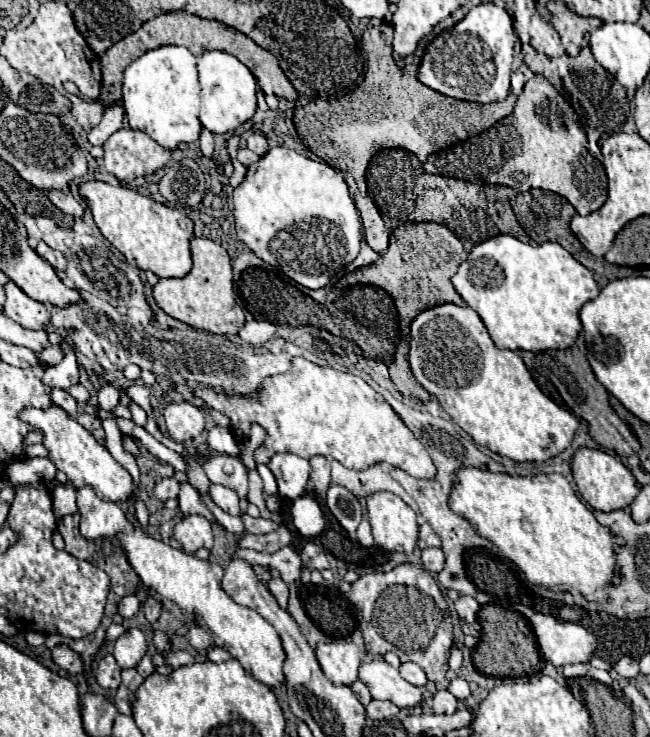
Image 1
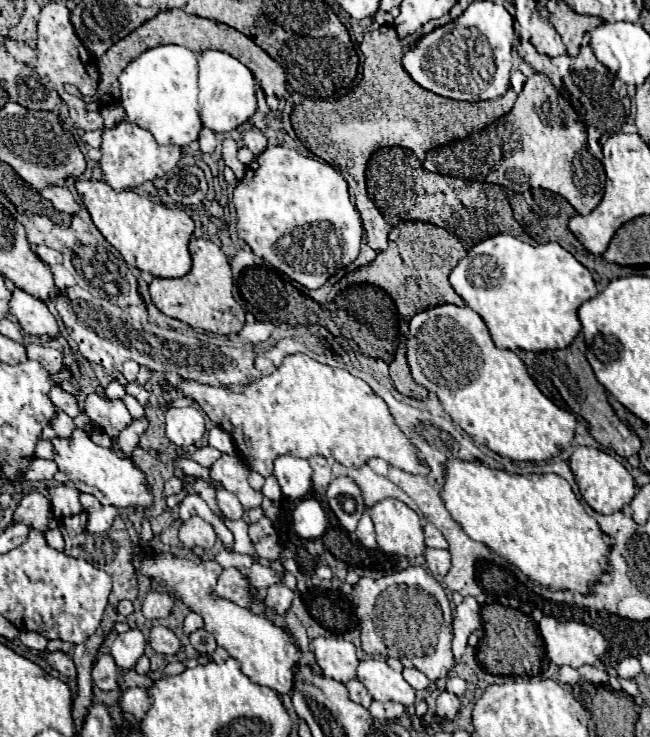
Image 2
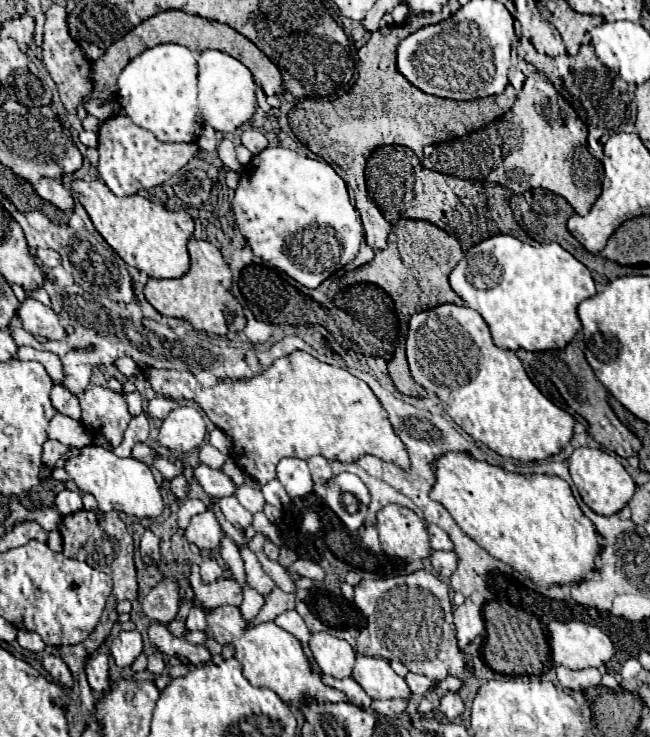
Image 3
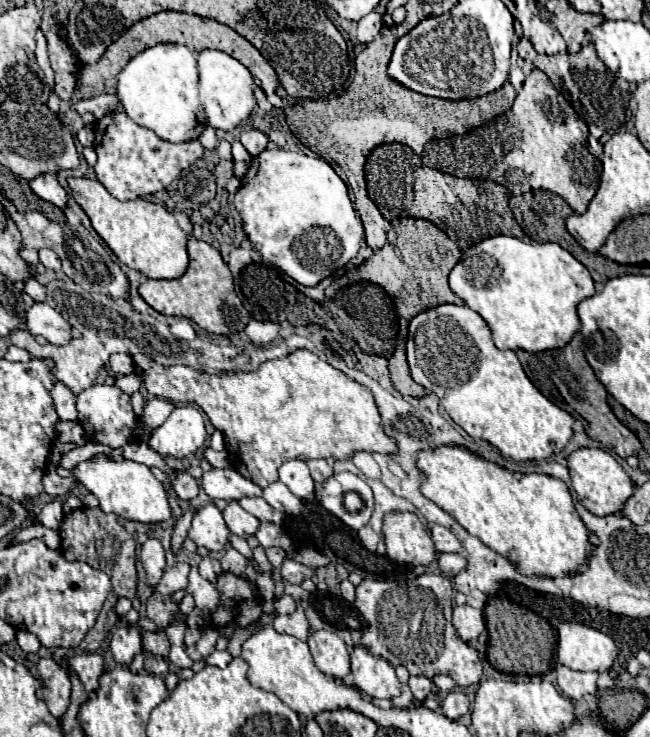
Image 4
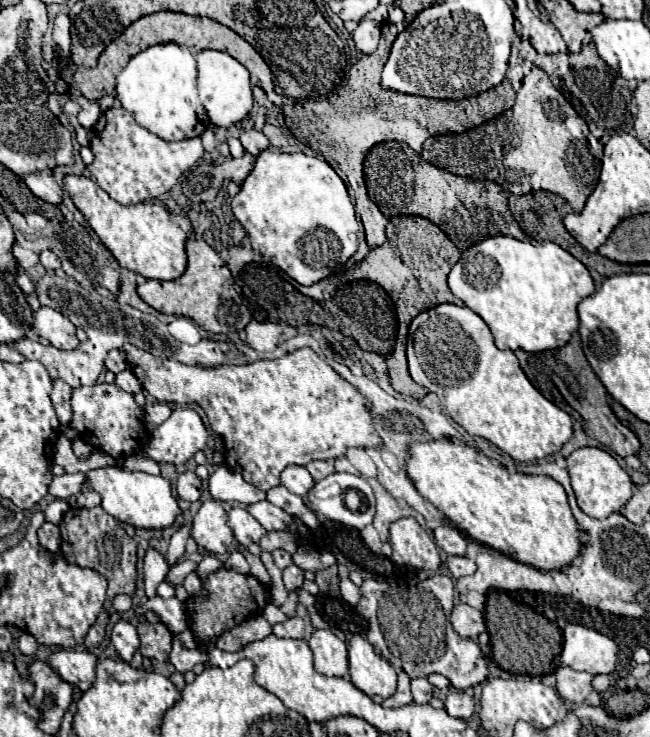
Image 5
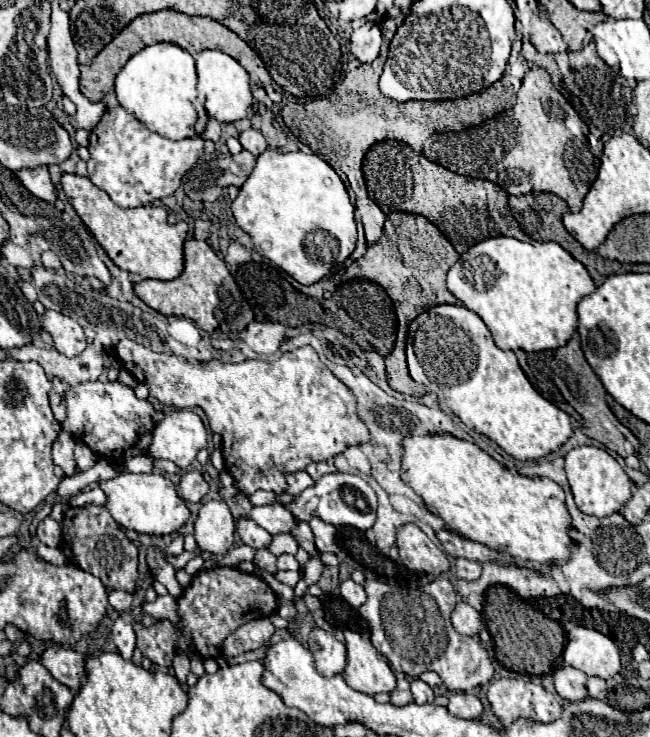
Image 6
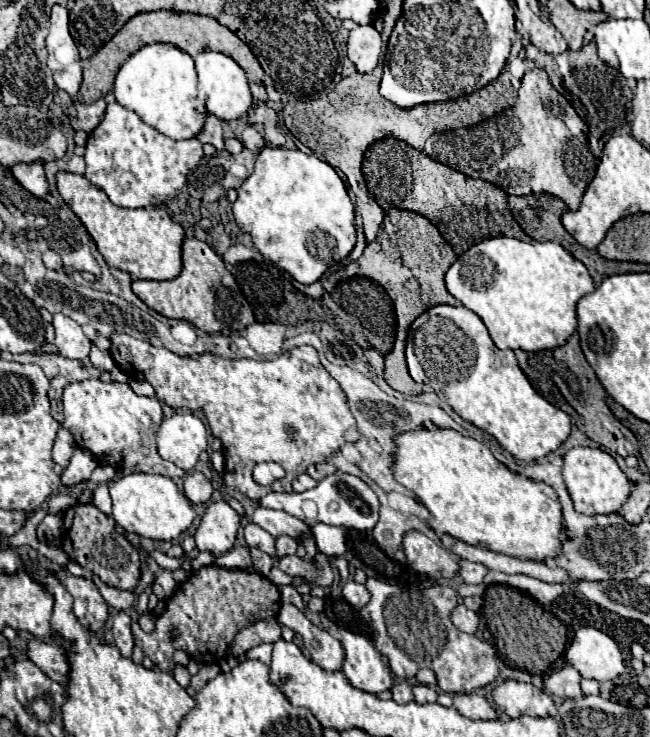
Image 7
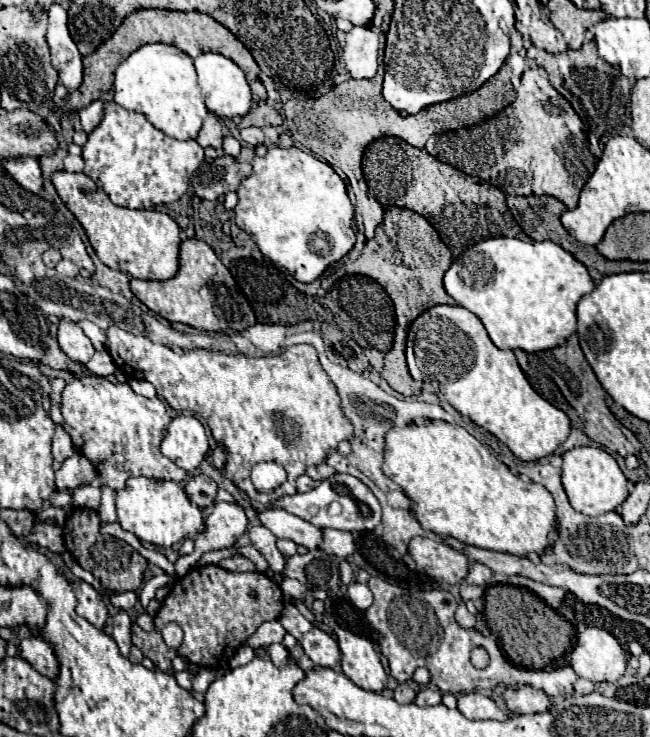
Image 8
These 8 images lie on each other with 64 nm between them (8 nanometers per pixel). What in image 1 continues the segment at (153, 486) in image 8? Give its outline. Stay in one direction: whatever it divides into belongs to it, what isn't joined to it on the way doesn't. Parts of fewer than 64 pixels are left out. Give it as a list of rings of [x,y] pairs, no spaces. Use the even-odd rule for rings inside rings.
[[[52,404],[50,408],[42,410],[42,408],[24,408],[24,412],[20,412],[20,420],[24,420],[26,424],[32,424],[32,428],[36,432],[40,432],[44,436],[42,444],[48,450],[48,458],[50,462],[66,472],[68,480],[80,488],[80,486],[92,486],[96,490],[96,494],[102,500],[110,500],[110,502],[122,502],[128,500],[132,494],[132,478],[130,474],[110,456],[110,452],[96,442],[96,438],[82,428],[72,416],[68,416],[68,412],[64,412],[64,408]]]

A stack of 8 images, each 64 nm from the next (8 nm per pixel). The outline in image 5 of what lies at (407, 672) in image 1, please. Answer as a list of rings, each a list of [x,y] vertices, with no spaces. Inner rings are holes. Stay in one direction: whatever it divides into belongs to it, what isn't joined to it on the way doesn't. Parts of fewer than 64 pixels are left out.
[[[412,678],[410,686],[412,686],[414,702],[418,702],[418,704],[428,704],[430,702],[430,698],[432,698],[432,684],[426,678]]]

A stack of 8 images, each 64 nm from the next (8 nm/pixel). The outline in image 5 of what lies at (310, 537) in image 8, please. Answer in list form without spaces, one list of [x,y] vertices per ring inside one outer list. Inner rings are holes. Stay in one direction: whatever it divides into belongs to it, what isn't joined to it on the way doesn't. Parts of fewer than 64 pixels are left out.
[[[256,502],[246,506],[246,510],[266,528],[266,530],[286,530],[292,522],[292,516],[288,516],[282,508],[270,504],[270,502]]]

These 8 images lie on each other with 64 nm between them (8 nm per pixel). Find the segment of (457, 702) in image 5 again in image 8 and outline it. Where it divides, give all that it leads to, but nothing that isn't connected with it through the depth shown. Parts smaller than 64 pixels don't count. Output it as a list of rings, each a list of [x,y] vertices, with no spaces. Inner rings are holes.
[[[462,694],[458,696],[458,710],[470,720],[506,720],[506,712],[496,706],[496,702],[482,694]]]

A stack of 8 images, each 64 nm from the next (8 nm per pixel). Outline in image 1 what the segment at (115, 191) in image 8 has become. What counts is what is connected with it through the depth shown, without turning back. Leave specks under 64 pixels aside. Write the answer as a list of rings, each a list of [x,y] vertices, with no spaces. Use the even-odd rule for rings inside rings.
[[[122,128],[112,134],[104,148],[104,168],[120,182],[146,176],[170,160],[170,150],[158,146],[148,134]]]

